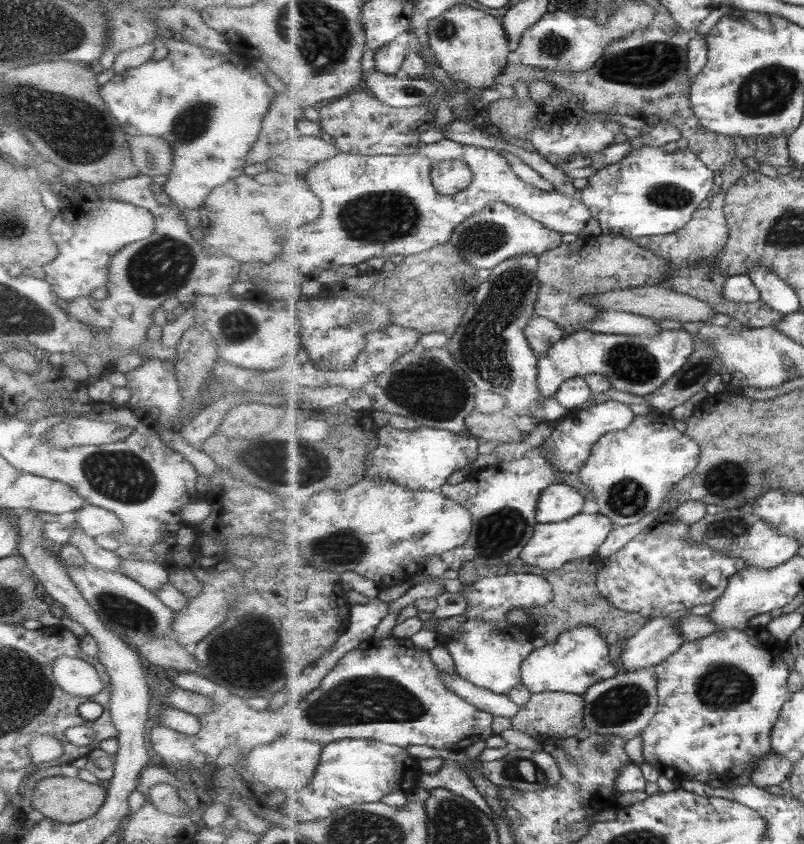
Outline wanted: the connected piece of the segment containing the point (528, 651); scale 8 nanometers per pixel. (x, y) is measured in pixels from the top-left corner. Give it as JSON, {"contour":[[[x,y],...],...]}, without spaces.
{"contour":[[[505,573],[504,575],[493,575],[482,578],[473,584],[463,585],[460,592],[464,592],[465,599],[469,601],[469,610],[465,614],[448,619],[439,619],[439,626],[436,632],[440,635],[440,642],[446,645],[447,650],[453,657],[456,672],[465,677],[469,682],[479,688],[496,692],[497,694],[508,695],[515,687],[519,686],[522,680],[522,665],[527,658],[536,650],[533,638],[527,636],[522,629],[515,624],[507,622],[507,614],[511,610],[547,605],[553,601],[555,596],[551,590],[551,584],[543,580],[541,576],[525,576],[525,573]]]}

